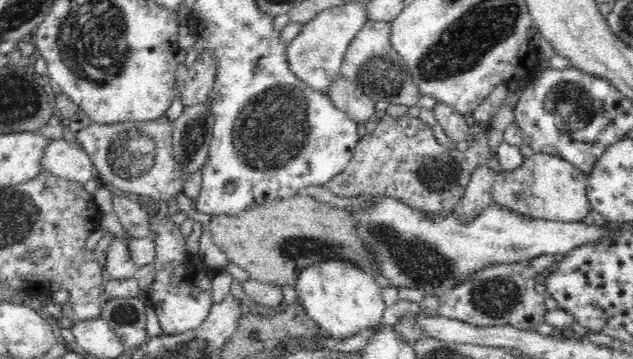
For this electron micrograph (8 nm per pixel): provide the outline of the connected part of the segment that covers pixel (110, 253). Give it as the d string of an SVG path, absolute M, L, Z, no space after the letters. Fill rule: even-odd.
M128 235L128 239L124 239L124 237L114 239L107 250L106 257L103 258L104 268L116 279L130 278L138 270L130 256L130 241L136 238Z

